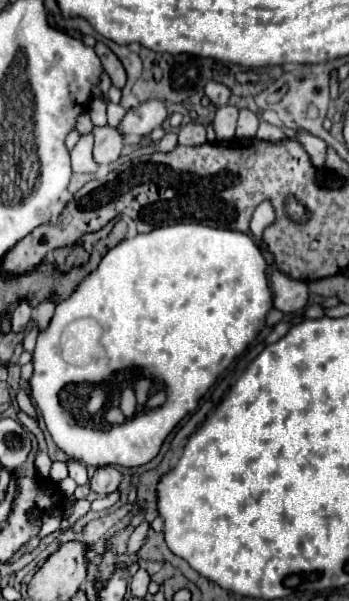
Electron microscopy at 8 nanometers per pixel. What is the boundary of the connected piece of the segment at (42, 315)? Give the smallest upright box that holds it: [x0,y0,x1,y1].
[36,297,56,329]

